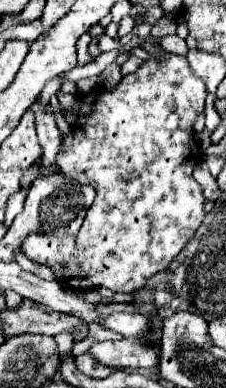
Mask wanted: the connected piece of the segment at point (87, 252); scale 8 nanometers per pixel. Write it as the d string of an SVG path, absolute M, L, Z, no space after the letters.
M164 52L162 56L148 56L148 60L134 74L122 76L120 84L114 90L96 88L90 94L86 94L80 100L80 106L74 110L74 114L78 116L76 124L72 128L74 132L72 132L72 136L64 136L64 146L62 146L62 152L60 152L56 164L58 164L60 172L66 174L68 178L74 178L75 181L81 184L94 186L96 192L98 192L96 200L88 208L84 224L82 224L82 228L80 228L80 232L78 232L78 236L74 240L70 236L68 238L54 238L54 236L44 236L44 234L30 234L28 240L24 240L24 244L22 244L22 252L30 260L34 260L34 262L48 264L56 272L56 278L62 284L68 284L68 286L72 286L76 290L88 290L88 288L104 286L104 288L108 288L112 292L126 292L126 294L130 294L130 292L142 288L150 276L154 276L156 272L168 268L168 264L180 254L184 244L194 236L194 232L198 230L198 226L204 220L204 196L202 196L200 184L192 178L192 170L198 164L198 156L200 156L198 144L196 144L196 138L194 138L194 122L204 112L206 94L208 92L206 92L204 82L192 72L186 56L172 54L172 52Z

